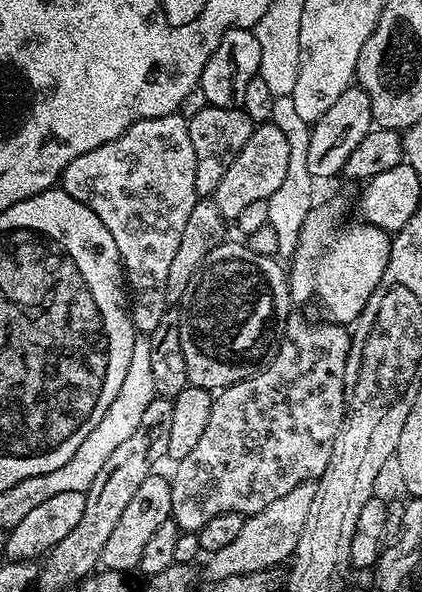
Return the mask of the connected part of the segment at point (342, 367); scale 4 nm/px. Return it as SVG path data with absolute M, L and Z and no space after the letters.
M298 310L292 311L285 321L281 339L267 363L255 375L250 376L248 380L242 380L233 386L222 389L212 399L209 422L201 434L200 440L197 441L196 448L189 454L185 454L185 458L178 460L174 465L175 473L170 473L169 476L171 489L173 490L171 519L177 522L180 532L198 533L199 528L205 526L205 522L210 522L212 518L217 518L217 514L236 512L244 518L252 516L261 510L265 510L265 506L269 506L269 502L277 502L277 498L285 498L285 494L289 494L289 490L297 490L297 486L315 482L325 474L325 466L329 466L329 458L333 454L333 442L337 438L340 426L343 424L343 413L347 411L349 388L345 381L349 376L349 361L352 359L353 353L351 350L352 333L344 325L330 322L322 323L314 324L313 321L306 320Z

